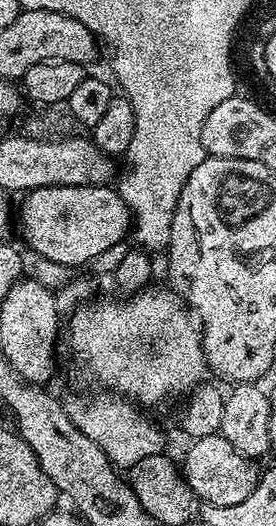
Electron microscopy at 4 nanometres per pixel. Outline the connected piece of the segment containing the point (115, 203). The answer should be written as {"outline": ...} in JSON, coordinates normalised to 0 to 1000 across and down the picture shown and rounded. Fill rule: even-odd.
{"outline":[[[330,350],[326,354],[167,354],[163,357],[130,357],[120,365],[98,367],[83,375],[87,390],[69,390],[65,395],[65,441],[87,447],[87,456],[120,471],[120,481],[130,487],[167,490],[181,498],[210,498],[232,502],[250,513],[275,513],[286,502],[319,502],[330,494],[362,494],[384,475],[399,475],[417,464],[449,464],[457,452],[449,447],[467,447],[471,435],[482,432],[486,420],[478,405],[464,401],[457,384],[438,376],[431,363],[417,356],[380,354],[373,350]]]}

